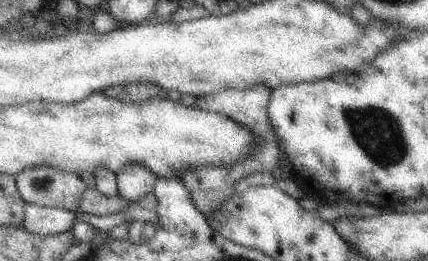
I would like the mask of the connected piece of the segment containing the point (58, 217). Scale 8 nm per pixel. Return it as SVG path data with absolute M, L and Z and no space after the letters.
M25 204L24 207L24 227L29 234L37 234L43 238L72 231L77 213L37 204Z

